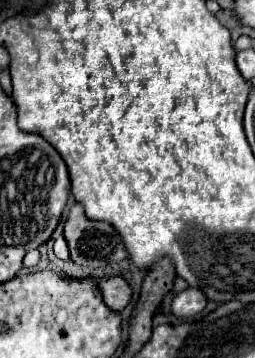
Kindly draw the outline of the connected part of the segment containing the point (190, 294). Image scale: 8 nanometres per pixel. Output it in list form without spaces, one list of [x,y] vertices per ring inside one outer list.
[[[186,288],[172,300],[172,314],[176,318],[190,318],[206,308],[206,296],[198,288]]]

